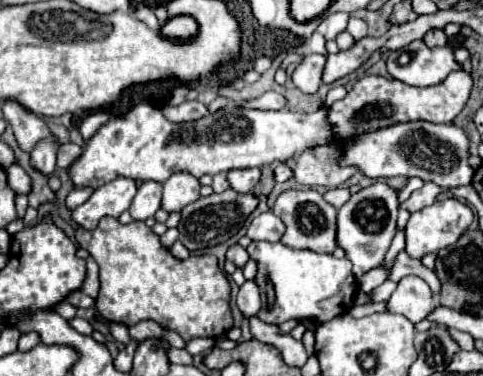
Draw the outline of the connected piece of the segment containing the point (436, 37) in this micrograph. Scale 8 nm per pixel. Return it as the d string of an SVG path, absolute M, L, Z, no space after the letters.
M432 30L432 32L428 32L428 34L424 36L424 42L428 44L428 48L436 48L436 46L448 44L448 38L444 36L442 30Z

